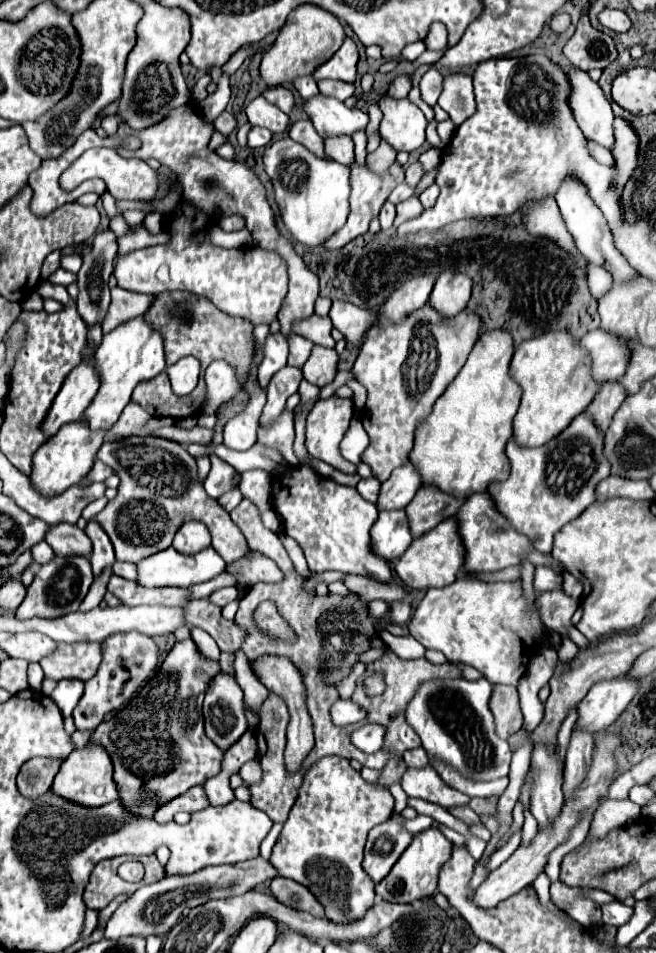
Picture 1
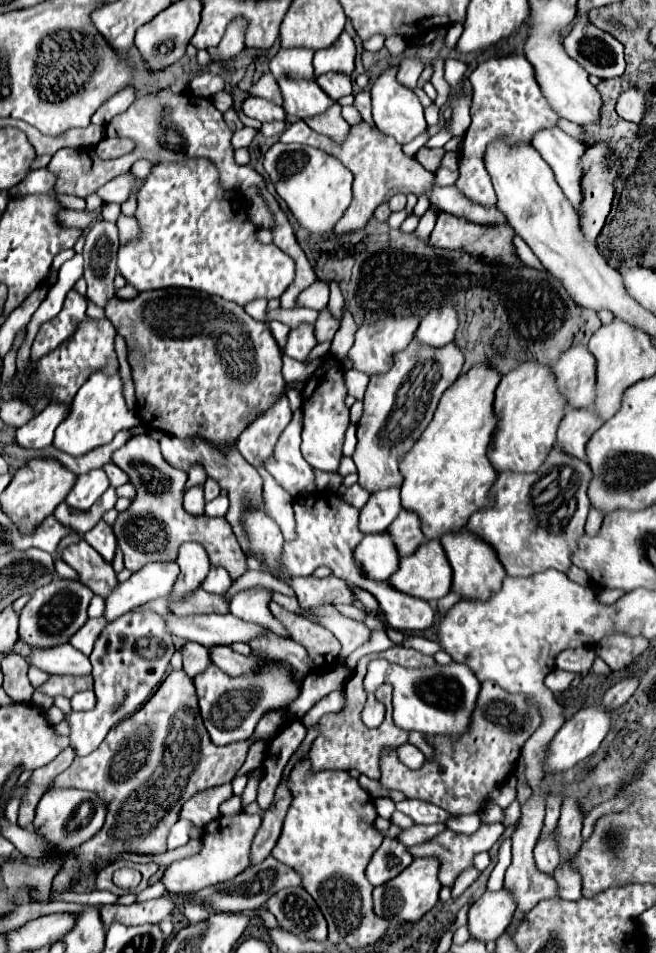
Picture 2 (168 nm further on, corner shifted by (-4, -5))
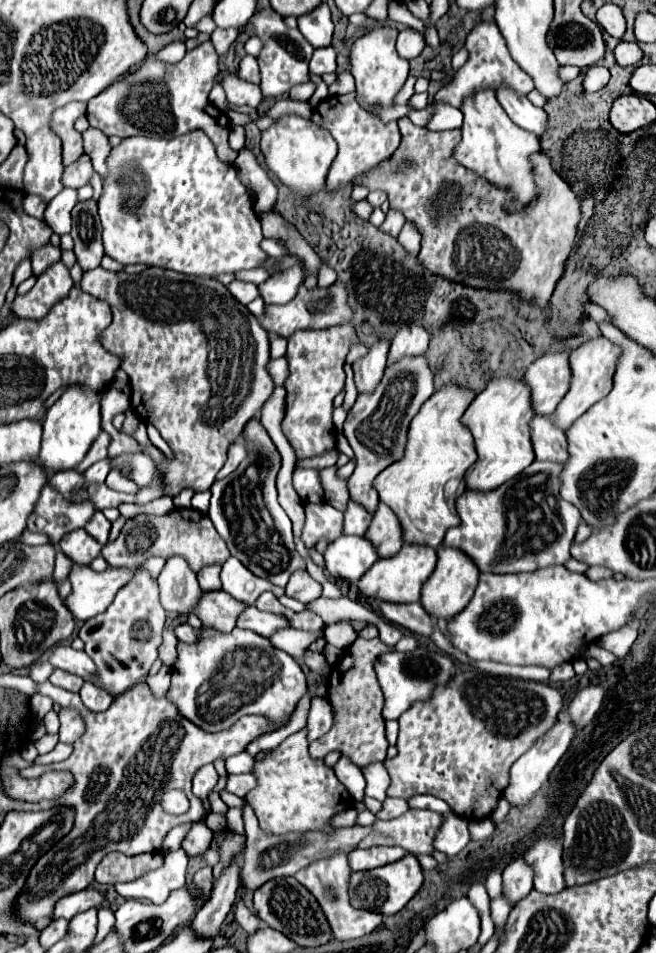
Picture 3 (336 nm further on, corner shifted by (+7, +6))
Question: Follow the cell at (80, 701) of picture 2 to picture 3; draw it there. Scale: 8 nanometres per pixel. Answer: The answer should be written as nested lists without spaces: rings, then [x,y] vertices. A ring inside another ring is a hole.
[[[84,682],[84,686],[80,688],[80,698],[82,698],[84,706],[92,712],[102,712],[112,704],[112,698],[106,696],[106,692],[102,692],[100,688],[96,688],[90,682]]]

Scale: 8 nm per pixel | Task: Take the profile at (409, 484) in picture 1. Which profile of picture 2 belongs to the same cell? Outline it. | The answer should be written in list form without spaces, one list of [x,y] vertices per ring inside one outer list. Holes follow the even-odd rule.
[[[393,487],[391,491],[373,493],[359,511],[359,529],[365,535],[383,533],[389,527],[389,523],[393,523],[399,511],[399,487]]]

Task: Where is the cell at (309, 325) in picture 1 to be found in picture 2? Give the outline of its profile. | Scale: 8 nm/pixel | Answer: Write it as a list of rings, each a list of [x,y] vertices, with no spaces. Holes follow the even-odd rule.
[[[279,307],[275,311],[267,309],[265,317],[269,321],[277,319],[277,321],[289,325],[289,327],[297,327],[299,323],[311,323],[313,325],[315,319],[317,319],[317,311],[313,311],[313,309],[283,309],[283,307]]]

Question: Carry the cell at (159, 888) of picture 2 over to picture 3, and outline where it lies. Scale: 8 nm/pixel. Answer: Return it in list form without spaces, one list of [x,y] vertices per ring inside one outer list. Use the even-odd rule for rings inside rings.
[[[182,824],[182,826],[172,828],[172,830],[166,834],[166,840],[162,842],[164,846],[162,846],[160,856],[166,856],[166,854],[170,854],[170,852],[176,852],[176,850],[180,848],[180,842],[182,842],[184,834],[188,832],[188,828],[190,828],[190,824]]]

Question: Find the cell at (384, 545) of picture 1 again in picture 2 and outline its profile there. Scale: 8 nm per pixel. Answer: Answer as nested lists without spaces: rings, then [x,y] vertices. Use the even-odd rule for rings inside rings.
[[[387,533],[367,535],[355,549],[355,561],[369,579],[387,581],[399,567],[399,553]]]

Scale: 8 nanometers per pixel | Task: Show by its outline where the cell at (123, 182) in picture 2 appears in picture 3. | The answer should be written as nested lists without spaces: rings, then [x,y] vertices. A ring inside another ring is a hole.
[[[82,154],[74,164],[70,164],[70,166],[64,168],[62,182],[68,188],[82,188],[82,186],[90,184],[92,176],[94,176],[92,162],[90,162],[90,158],[86,154]]]

